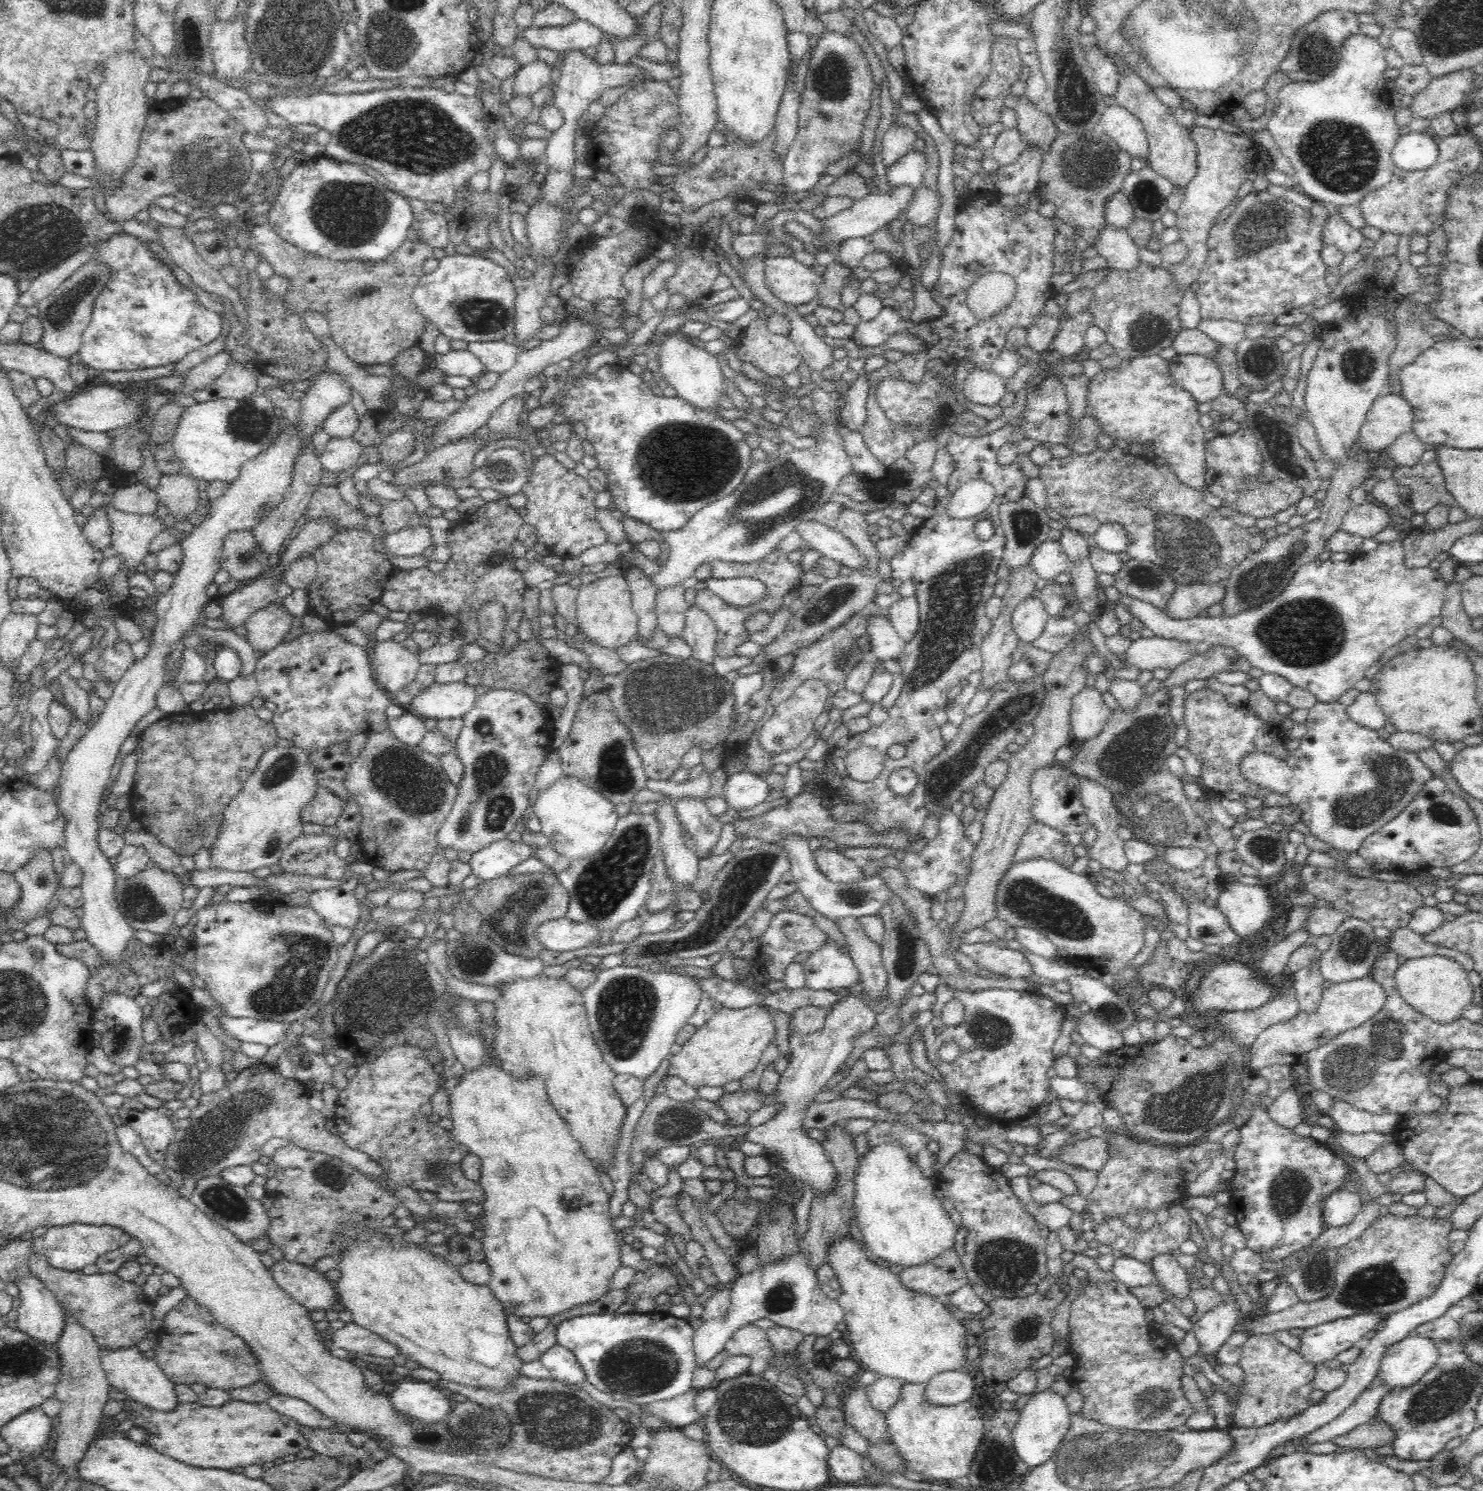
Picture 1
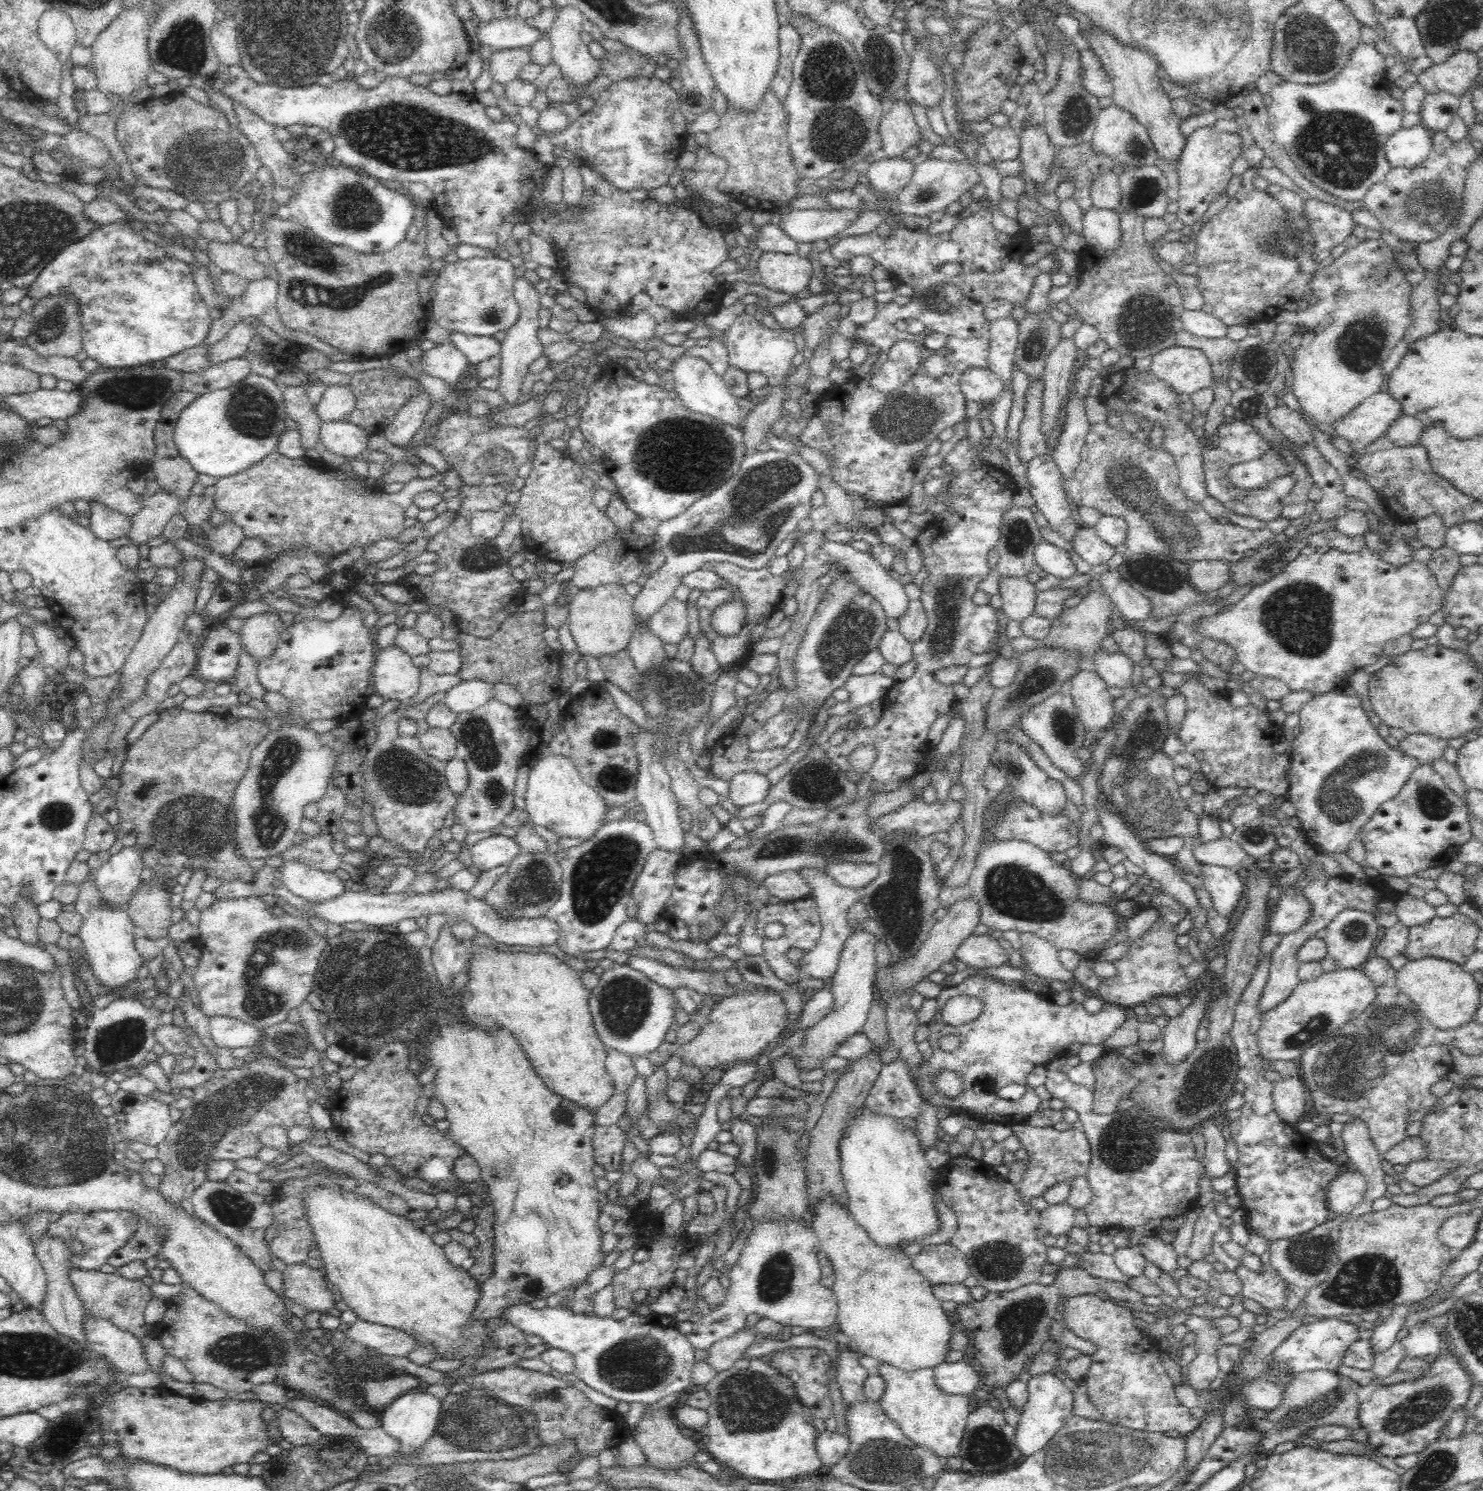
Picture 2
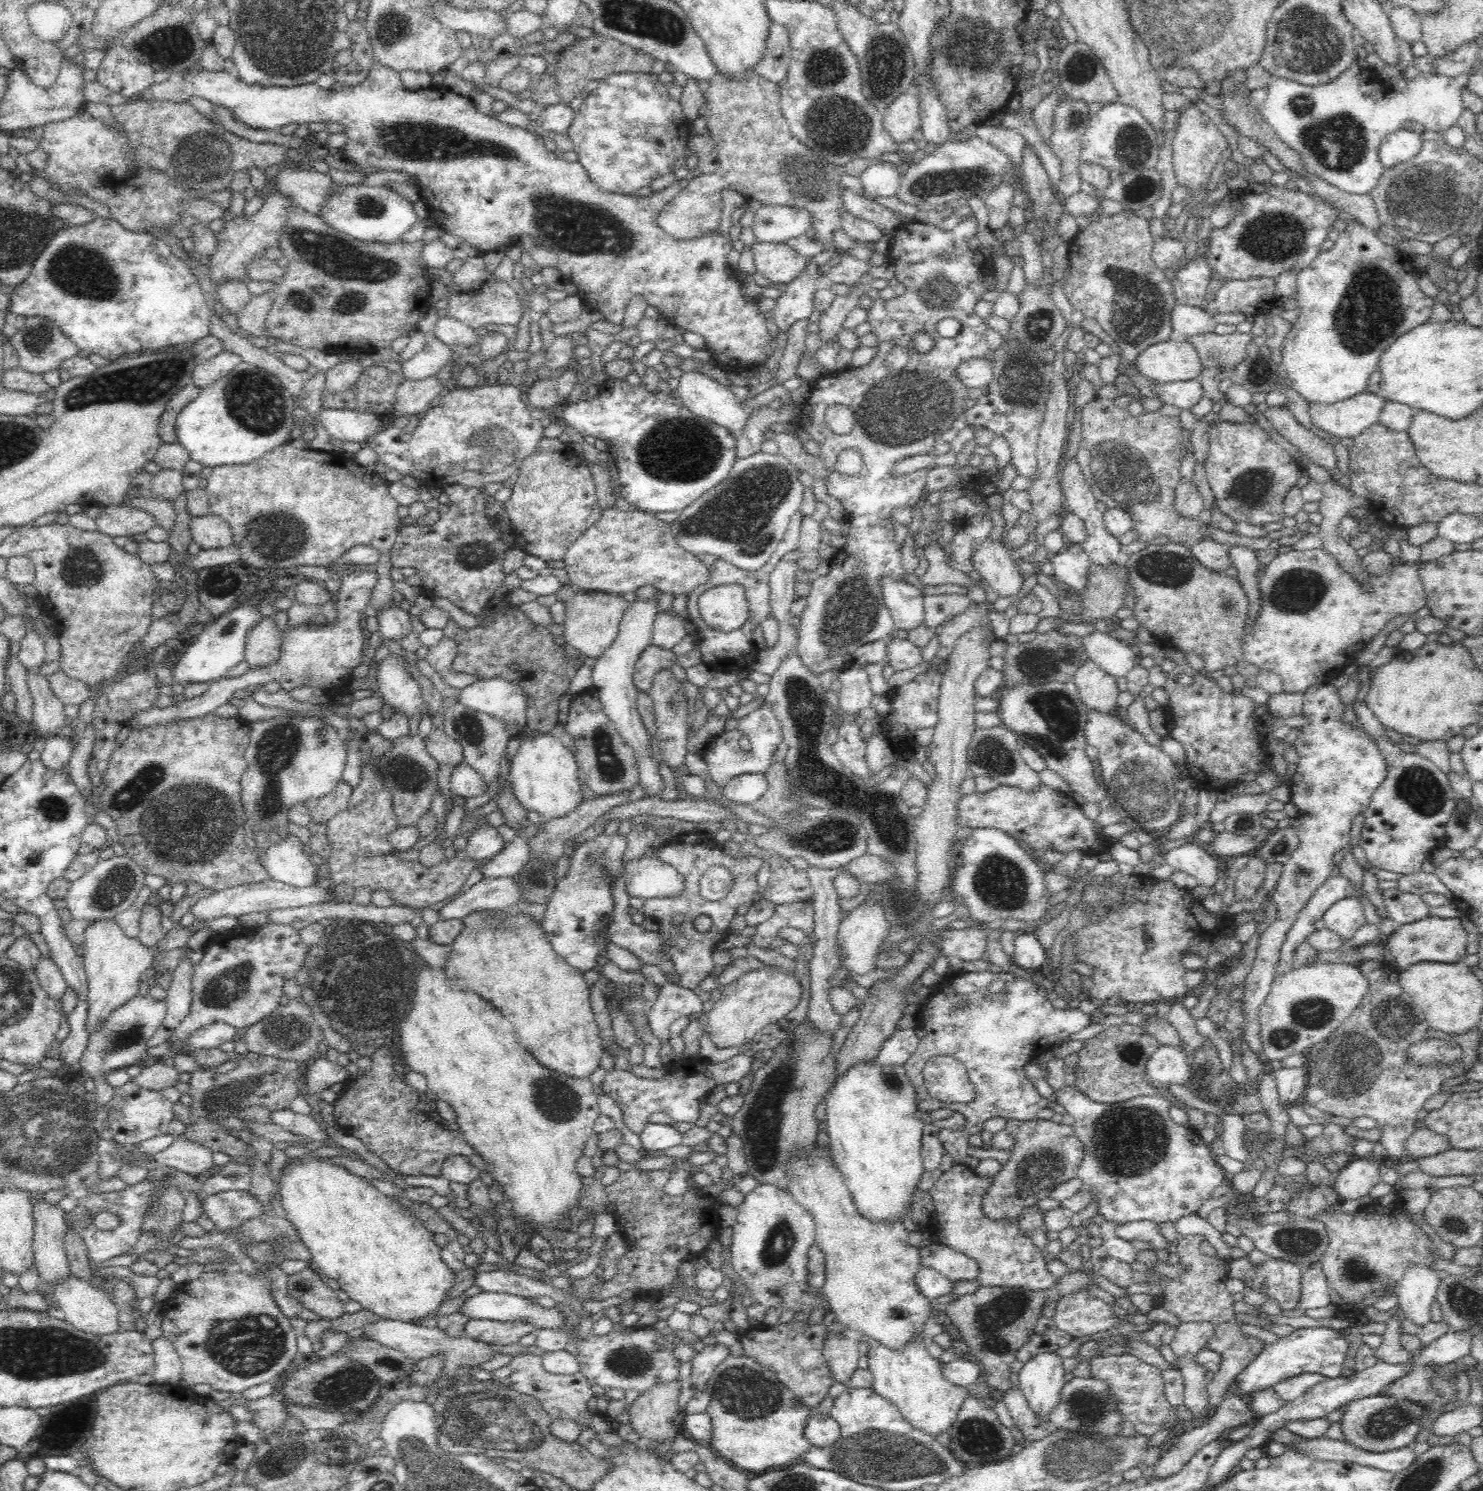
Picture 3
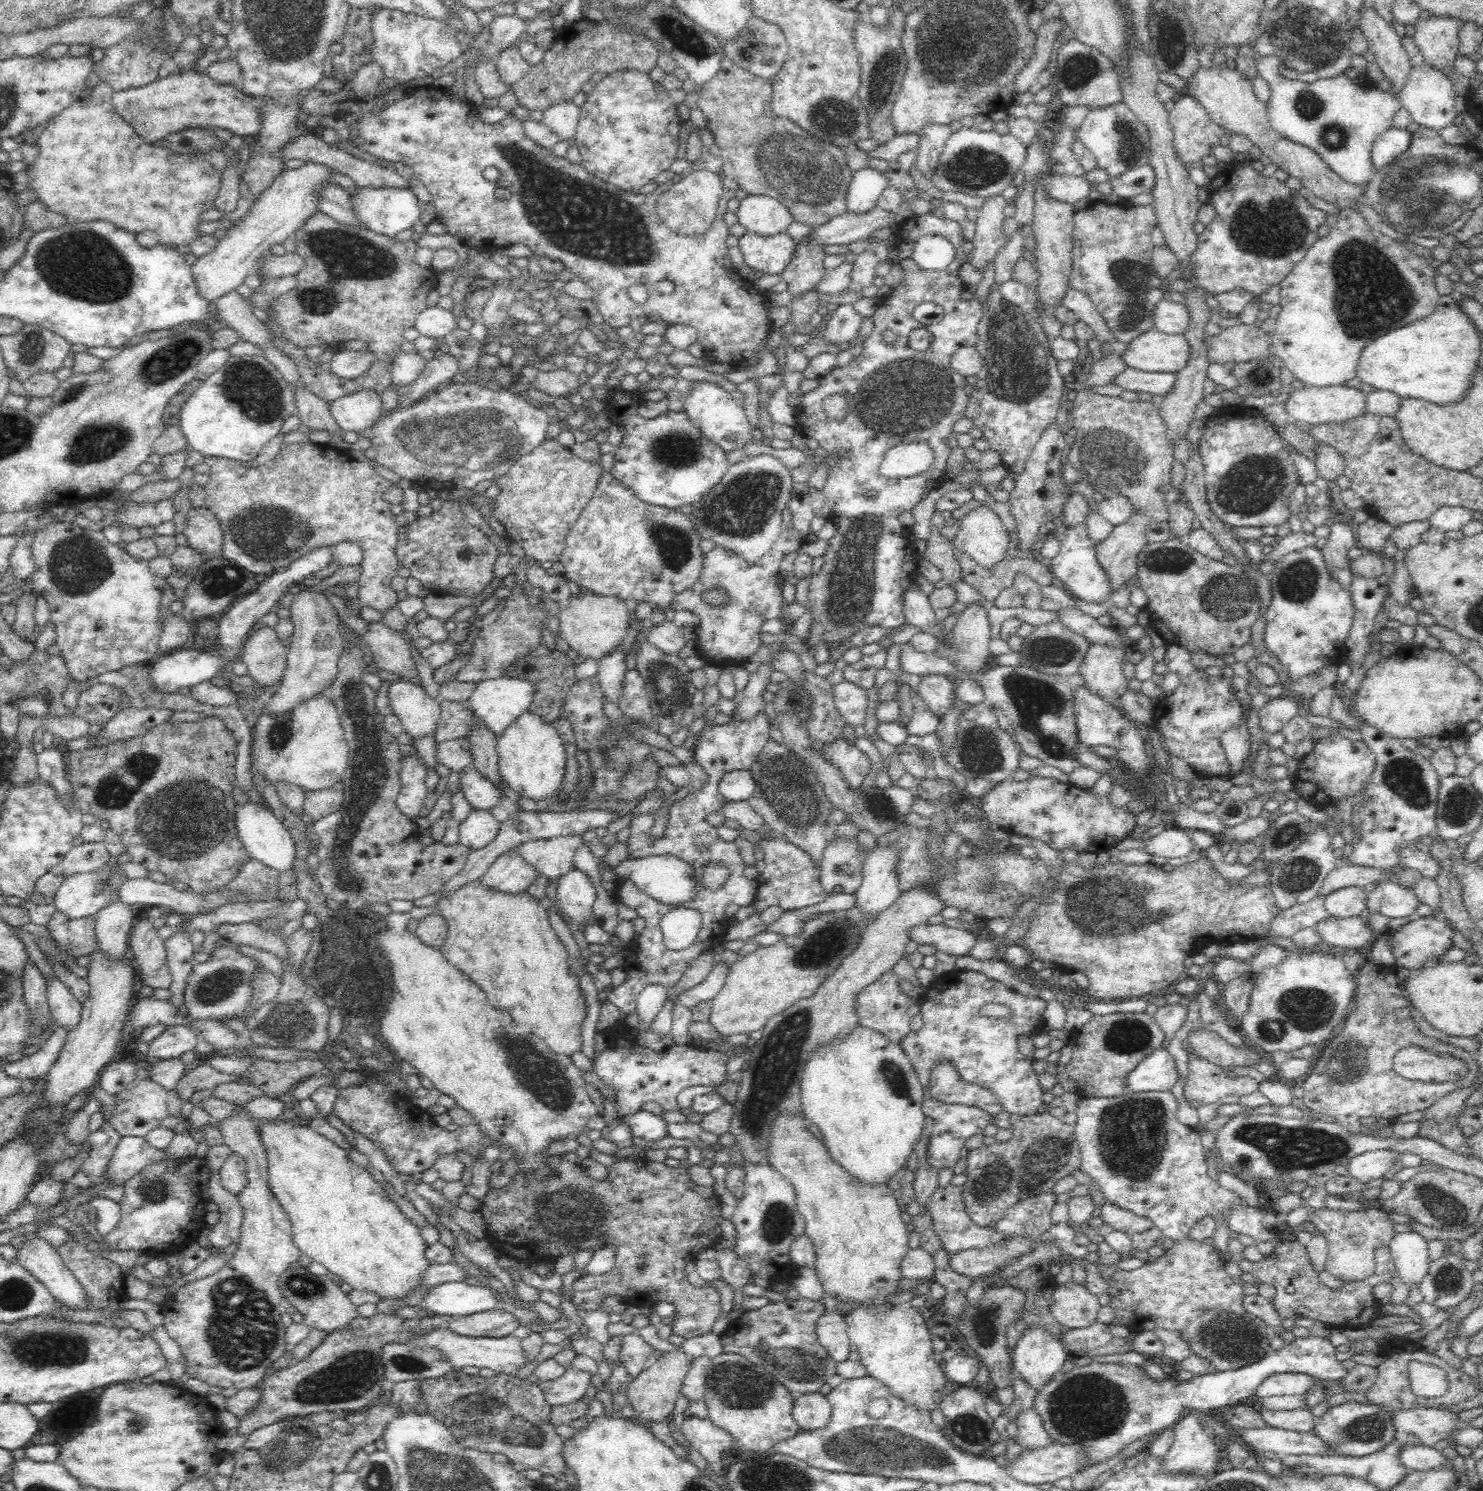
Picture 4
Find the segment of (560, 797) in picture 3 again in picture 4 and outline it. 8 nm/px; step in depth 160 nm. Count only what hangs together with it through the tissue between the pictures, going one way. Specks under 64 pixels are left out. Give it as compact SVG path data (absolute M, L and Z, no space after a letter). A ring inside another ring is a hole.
M526 711L497 738L500 772L503 780L520 798L534 802L563 796L563 778L566 772L565 744L552 725L542 721L538 713Z

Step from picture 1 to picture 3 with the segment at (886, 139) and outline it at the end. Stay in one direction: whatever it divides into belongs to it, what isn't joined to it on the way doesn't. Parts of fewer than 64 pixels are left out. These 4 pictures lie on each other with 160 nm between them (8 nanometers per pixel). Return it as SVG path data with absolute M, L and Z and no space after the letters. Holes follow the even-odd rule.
M913 82L911 87L888 104L883 112L883 127L887 129L892 141L899 146L912 141L912 135L919 130L919 95L918 83Z

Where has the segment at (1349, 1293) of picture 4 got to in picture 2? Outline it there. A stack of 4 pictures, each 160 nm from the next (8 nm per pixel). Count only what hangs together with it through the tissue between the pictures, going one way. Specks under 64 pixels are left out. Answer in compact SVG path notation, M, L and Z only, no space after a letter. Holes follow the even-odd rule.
M1242 1265L1235 1273L1242 1280L1242 1297L1255 1300L1259 1308L1267 1311L1284 1306L1284 1294L1291 1287L1271 1266L1266 1266L1261 1273L1254 1273Z

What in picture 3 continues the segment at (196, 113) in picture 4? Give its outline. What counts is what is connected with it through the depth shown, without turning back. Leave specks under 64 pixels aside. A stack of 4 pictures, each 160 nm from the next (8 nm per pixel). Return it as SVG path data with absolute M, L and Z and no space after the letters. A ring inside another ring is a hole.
M374 63L369 69L368 76L365 77L360 84L350 85L344 84L342 82L335 83L334 87L324 90L320 88L316 83L310 84L301 84L298 86L291 87L262 87L261 84L248 84L245 83L237 73L234 71L218 71L210 72L203 70L198 72L198 74L189 74L187 71L175 72L170 74L170 77L167 81L163 83L152 83L150 88L144 89L142 93L143 100L150 99L166 99L174 102L188 101L190 98L195 96L200 96L200 98L206 98L213 105L218 104L224 106L231 110L232 114L235 115L242 124L246 126L252 126L252 128L260 128L260 130L278 130L282 126L288 126L288 124L310 124L310 122L322 122L323 124L328 124L328 122L338 122L342 126L342 133L345 134L346 141L341 149L342 155L344 158L348 159L352 164L353 168L359 169L364 172L378 172L381 170L388 170L394 172L408 172L412 176L416 176L416 182L419 188L421 199L426 201L427 214L428 218L436 223L437 226L441 226L446 232L466 240L470 246L473 246L475 249L481 251L482 254L487 253L488 251L496 251L499 249L507 249L510 246L519 242L520 239L524 237L531 237L535 242L544 246L544 248L549 248L551 251L554 251L554 254L557 256L557 268L560 270L563 275L562 278L564 282L569 282L576 286L576 294L582 299L582 302L586 305L587 308L595 309L598 312L604 314L606 320L614 322L614 324L621 324L623 321L624 310L626 310L626 304L630 302L632 296L643 296L650 306L655 306L658 308L659 314L664 314L667 319L672 319L676 314L680 314L680 308L688 308L688 324L680 324L684 330L688 332L695 332L700 336L704 337L705 340L705 350L710 352L711 356L714 358L715 364L724 364L724 366L732 366L732 368L738 368L738 366L748 366L751 364L753 366L762 366L768 360L772 359L773 352L777 347L775 338L771 336L770 331L767 329L767 316L760 311L754 305L753 302L746 301L742 294L740 294L740 281L733 274L728 262L726 261L726 256L728 252L732 250L733 241L730 238L730 227L733 225L732 214L736 212L737 208L740 208L746 200L732 190L724 190L721 193L721 202L722 202L722 221L716 226L716 228L702 234L702 236L696 236L696 238L690 238L686 240L678 240L673 236L670 236L667 232L663 231L663 228L659 225L658 217L663 211L663 208L672 202L678 194L688 183L696 176L709 175L710 173L718 173L721 164L719 163L719 157L716 154L717 146L714 144L714 141L709 137L709 135L690 135L687 147L692 150L692 154L700 158L700 164L698 170L692 173L689 178L683 179L681 181L675 181L669 188L662 190L660 192L651 193L645 198L637 198L634 195L623 195L622 193L608 193L603 189L597 188L594 181L590 178L588 171L577 161L569 163L562 159L562 156L557 156L553 152L548 152L546 147L546 139L541 137L537 129L526 129L520 128L519 126L512 126L511 124L506 124L501 120L498 120L496 116L493 115L484 115L479 111L476 111L474 103L469 97L464 97L459 95L453 89L446 87L445 85L440 85L435 88L430 86L425 89L408 89L400 81L400 75L398 72L392 70L392 68L387 68L382 66L382 64Z

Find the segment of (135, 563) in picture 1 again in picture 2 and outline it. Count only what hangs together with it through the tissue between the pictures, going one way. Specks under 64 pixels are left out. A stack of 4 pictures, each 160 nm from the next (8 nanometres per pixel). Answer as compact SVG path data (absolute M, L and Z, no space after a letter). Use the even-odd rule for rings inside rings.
M160 492L145 497L142 508L130 516L131 530L126 538L134 546L148 545L155 537L162 535L168 521L181 510L176 495Z

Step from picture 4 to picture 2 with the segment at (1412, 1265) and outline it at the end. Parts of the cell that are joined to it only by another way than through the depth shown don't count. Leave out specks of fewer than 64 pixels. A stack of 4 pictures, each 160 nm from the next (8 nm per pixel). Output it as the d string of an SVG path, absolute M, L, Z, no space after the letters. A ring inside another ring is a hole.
M1424 1322L1414 1325L1399 1342L1404 1350L1403 1360L1434 1359L1442 1352L1440 1335Z

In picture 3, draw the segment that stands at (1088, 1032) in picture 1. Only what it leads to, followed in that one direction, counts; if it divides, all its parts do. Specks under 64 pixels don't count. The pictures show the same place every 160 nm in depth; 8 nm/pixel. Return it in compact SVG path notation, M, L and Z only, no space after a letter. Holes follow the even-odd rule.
M982 971L959 973L940 982L934 988L932 1002L919 1014L919 1027L924 1029L925 1035L919 1040L917 1049L906 1061L906 1064L902 1065L908 1080L915 1087L916 1096L918 1097L917 1106L919 1106L920 1110L924 1110L933 1116L958 1112L966 1117L967 1123L962 1130L943 1131L939 1129L938 1132L939 1141L942 1143L945 1153L952 1156L955 1165L965 1163L969 1156L968 1144L972 1144L977 1148L984 1145L981 1139L981 1131L985 1120L994 1117L1005 1118L1007 1121L1034 1120L1038 1111L1046 1108L1049 1101L1034 1089L1033 1081L1030 1081L1024 1075L1024 1066L1032 1060L1038 1059L1043 1052L1050 1051L1054 1046L1065 1043L1064 1041L1072 1034L1076 1034L1103 1020L1100 1013L1096 1012L1088 1015L1082 1012L1080 1008L1057 1010L1046 997L1046 991L1040 984L1033 983L1030 979L1020 975L1005 982L1002 993L992 993L989 989L990 984L996 980L1000 980L996 977L996 973ZM965 1001L970 1005L969 1008L955 1010L957 1004ZM935 1056L952 1056L964 1065L970 1082L974 1085L974 1100L970 1100L966 1104L947 1104L929 1095L923 1084L923 1067Z

